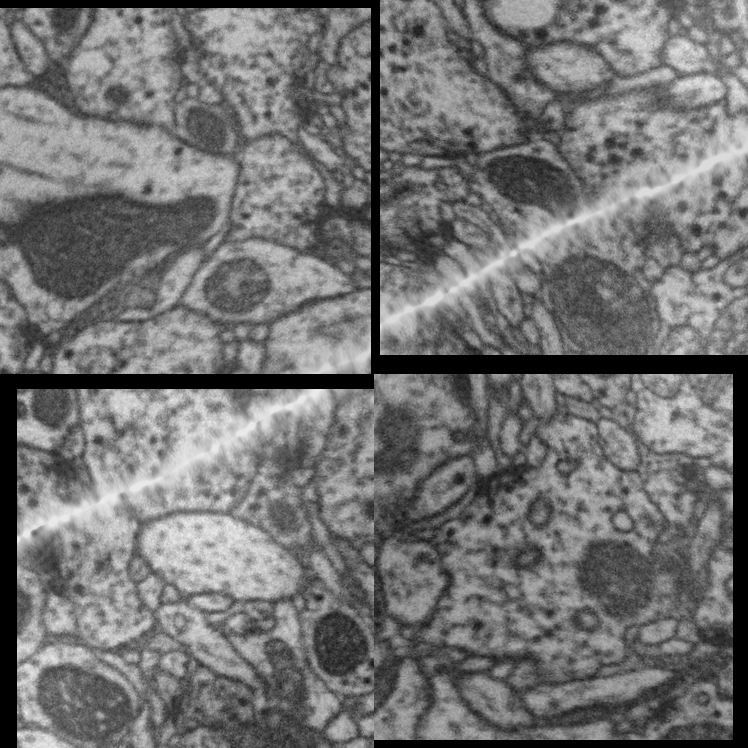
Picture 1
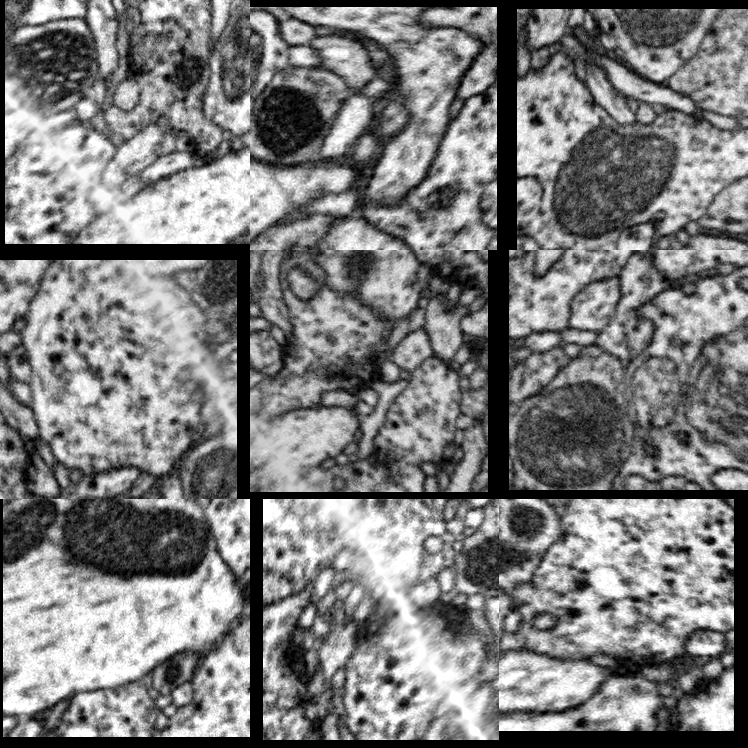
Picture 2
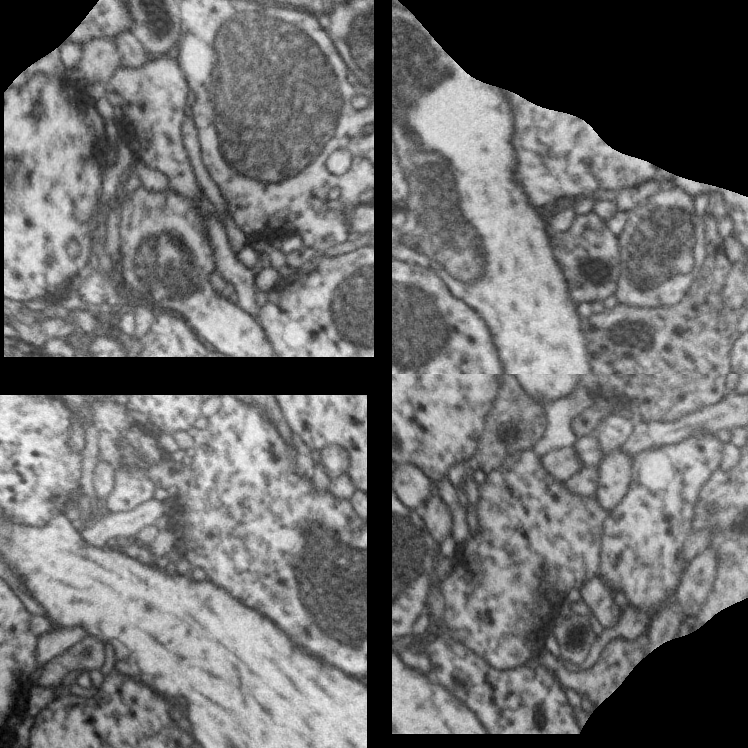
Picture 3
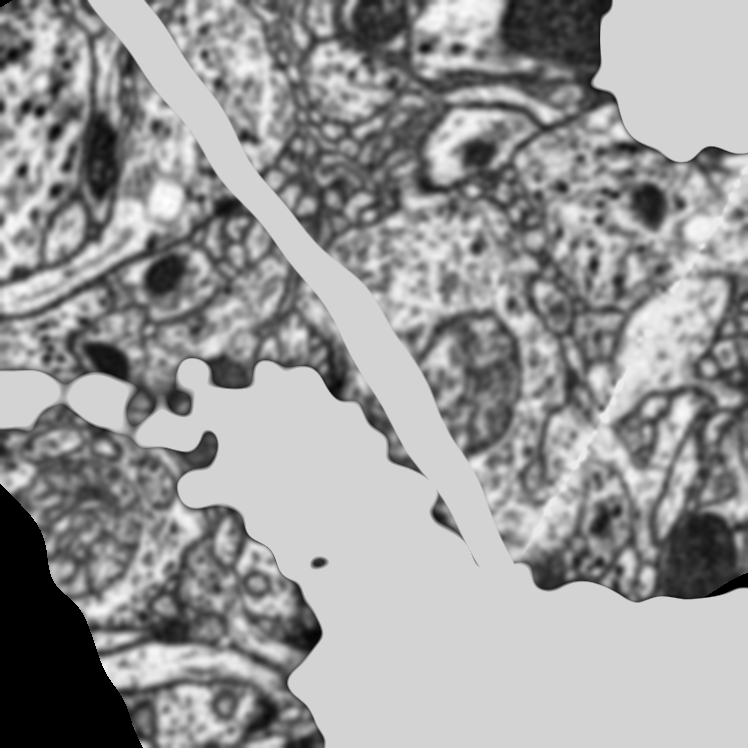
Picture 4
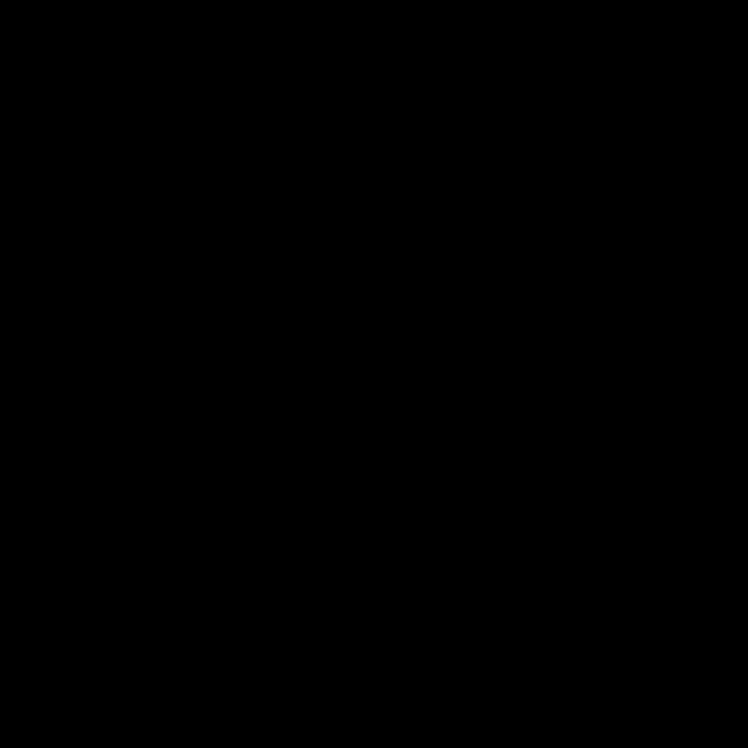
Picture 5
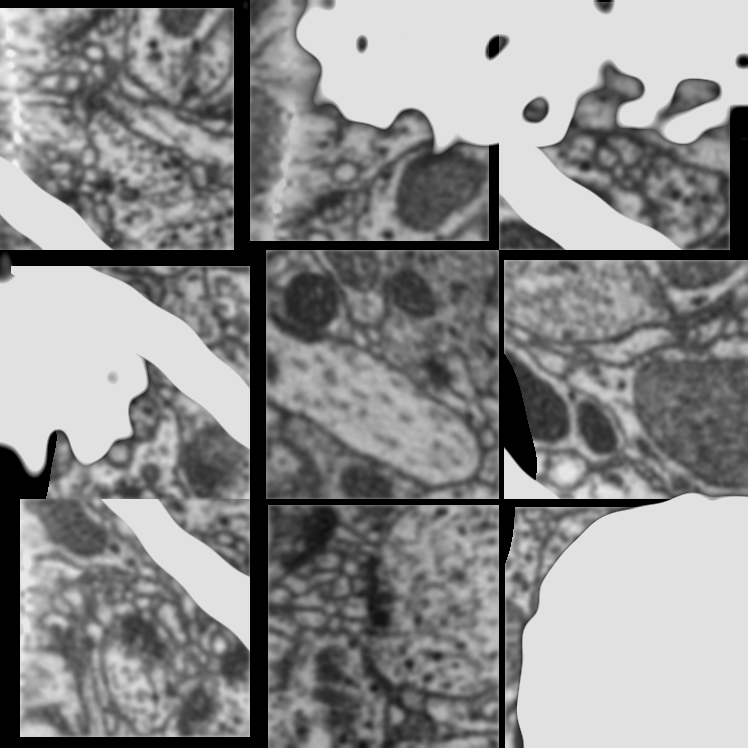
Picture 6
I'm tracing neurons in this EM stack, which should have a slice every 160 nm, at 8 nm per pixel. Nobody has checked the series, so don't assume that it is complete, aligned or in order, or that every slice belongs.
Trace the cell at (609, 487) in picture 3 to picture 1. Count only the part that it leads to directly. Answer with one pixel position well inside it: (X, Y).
(188, 625)

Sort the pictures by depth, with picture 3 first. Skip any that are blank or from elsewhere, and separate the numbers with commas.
3, 6, 2, 1, 4

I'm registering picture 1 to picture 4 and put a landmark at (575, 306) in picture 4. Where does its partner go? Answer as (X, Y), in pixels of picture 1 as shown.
(267, 466)

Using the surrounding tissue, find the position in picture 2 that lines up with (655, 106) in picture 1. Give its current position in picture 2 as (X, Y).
(637, 632)

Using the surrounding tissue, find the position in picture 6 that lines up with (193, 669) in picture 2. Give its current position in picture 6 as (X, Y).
(592, 136)

